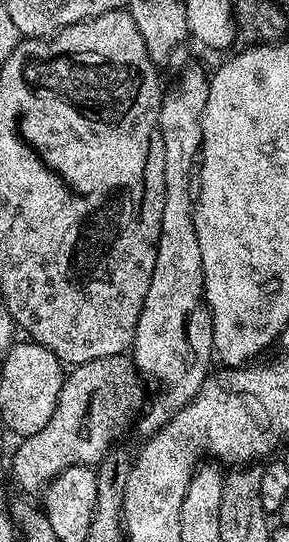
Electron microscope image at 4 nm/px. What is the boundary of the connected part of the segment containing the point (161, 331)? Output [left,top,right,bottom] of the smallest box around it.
[130,66,214,434]

